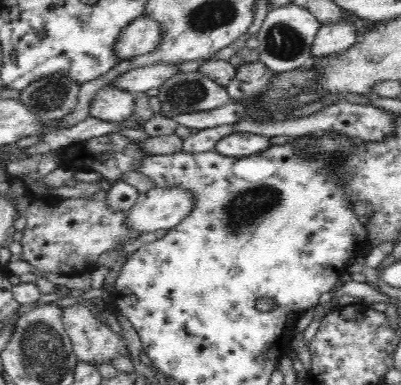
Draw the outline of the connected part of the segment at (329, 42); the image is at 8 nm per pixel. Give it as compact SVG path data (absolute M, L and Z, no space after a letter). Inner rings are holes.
M343 18L340 22L322 25L310 47L310 55L314 58L345 52L357 43L356 26Z

